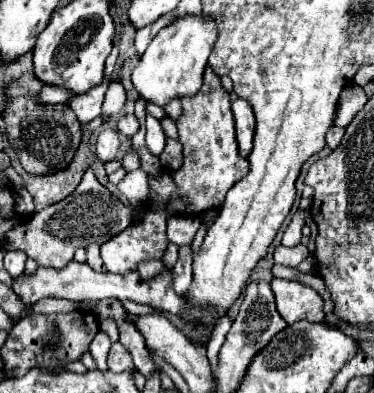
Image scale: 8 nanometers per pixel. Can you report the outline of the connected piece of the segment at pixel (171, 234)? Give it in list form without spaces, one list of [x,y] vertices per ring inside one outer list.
[[[198,216],[168,218],[168,238],[170,238],[172,244],[178,244],[178,246],[192,244],[198,228],[200,228],[200,218]]]

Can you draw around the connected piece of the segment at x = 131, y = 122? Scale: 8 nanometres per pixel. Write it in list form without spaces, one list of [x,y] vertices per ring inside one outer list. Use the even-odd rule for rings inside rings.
[[[128,114],[118,120],[118,132],[126,134],[126,136],[134,136],[136,130],[138,130],[138,120],[134,114]]]

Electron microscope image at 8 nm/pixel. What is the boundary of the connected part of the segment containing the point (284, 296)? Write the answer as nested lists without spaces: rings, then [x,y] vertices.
[[[274,278],[270,286],[276,296],[276,308],[288,324],[296,320],[324,320],[324,300],[314,288],[282,278]]]

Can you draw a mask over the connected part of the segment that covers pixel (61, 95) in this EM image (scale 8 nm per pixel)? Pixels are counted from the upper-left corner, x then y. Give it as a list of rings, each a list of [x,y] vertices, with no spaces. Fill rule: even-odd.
[[[46,84],[46,86],[42,86],[42,90],[40,90],[40,104],[42,102],[46,102],[46,104],[56,104],[56,102],[68,102],[70,100],[70,92],[66,90],[66,88],[62,88],[62,86],[50,86],[50,84]]]

